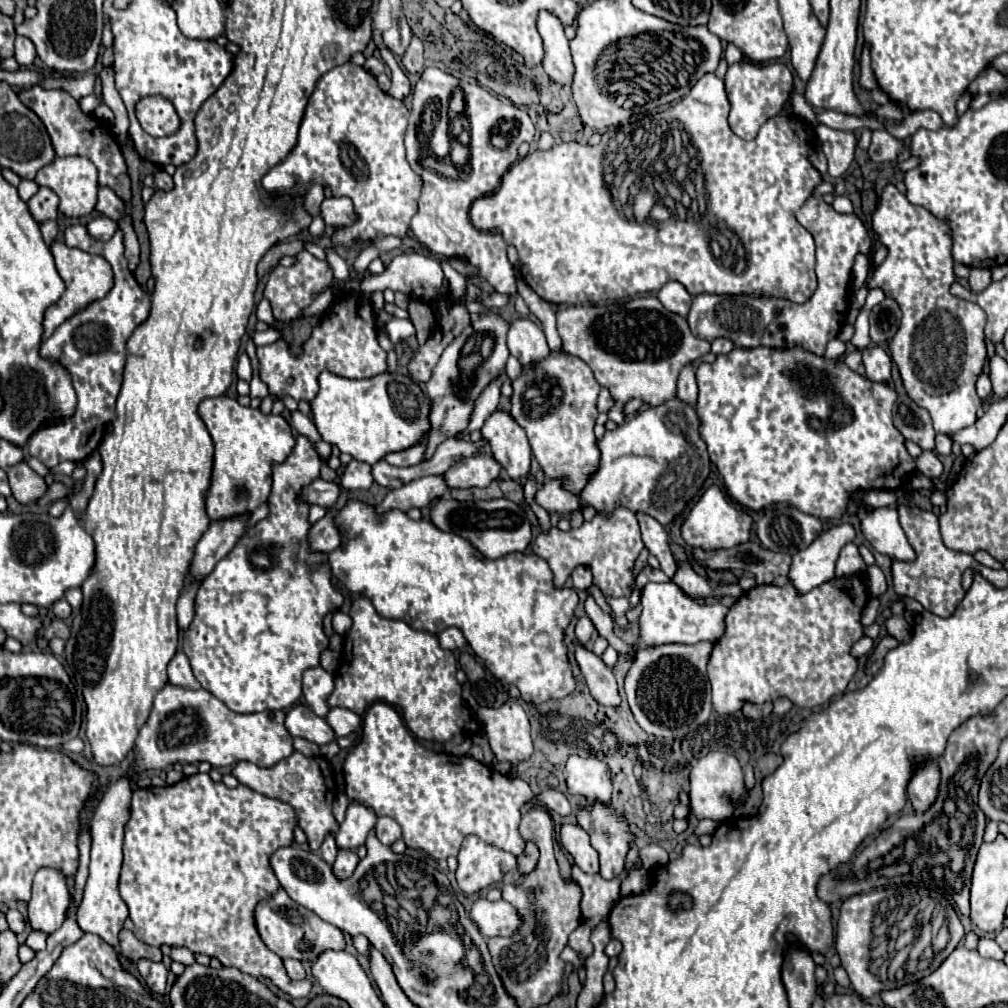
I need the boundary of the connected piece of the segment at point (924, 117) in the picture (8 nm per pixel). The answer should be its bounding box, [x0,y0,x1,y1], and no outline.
[868,110,944,138]

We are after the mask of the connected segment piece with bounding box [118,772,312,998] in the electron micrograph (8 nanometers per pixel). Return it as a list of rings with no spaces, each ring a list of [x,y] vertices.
[[[200,772],[182,778],[180,782],[172,784],[172,786],[164,786],[164,788],[150,786],[150,788],[134,790],[134,796],[132,796],[131,800],[131,816],[124,831],[122,872],[120,872],[120,884],[118,884],[120,896],[126,902],[126,906],[130,910],[130,916],[132,916],[132,922],[134,922],[134,934],[140,940],[144,940],[146,944],[152,944],[152,946],[162,946],[162,944],[186,946],[192,952],[206,954],[210,958],[218,958],[224,966],[236,966],[240,972],[256,976],[256,978],[258,976],[268,978],[274,986],[278,986],[290,998],[304,998],[312,990],[312,984],[308,980],[294,982],[294,980],[290,980],[286,976],[286,970],[282,966],[282,958],[266,948],[266,944],[262,942],[262,938],[258,934],[256,922],[254,922],[256,904],[280,890],[280,882],[278,882],[278,878],[274,876],[274,872],[270,868],[270,858],[278,848],[294,844],[294,828],[296,826],[298,826],[296,810],[290,804],[274,800],[274,798],[266,798],[266,796],[262,796],[262,794],[258,794],[258,792],[254,792],[254,790],[242,786],[242,784],[236,786],[236,788],[226,788],[222,782],[214,782],[208,774],[200,774]]]

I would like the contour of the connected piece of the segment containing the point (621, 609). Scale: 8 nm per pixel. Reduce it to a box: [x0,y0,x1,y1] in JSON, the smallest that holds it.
[605,597,628,630]

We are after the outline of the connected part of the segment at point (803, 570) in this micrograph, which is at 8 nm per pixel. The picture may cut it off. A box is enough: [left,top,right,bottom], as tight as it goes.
[788,523,856,592]

